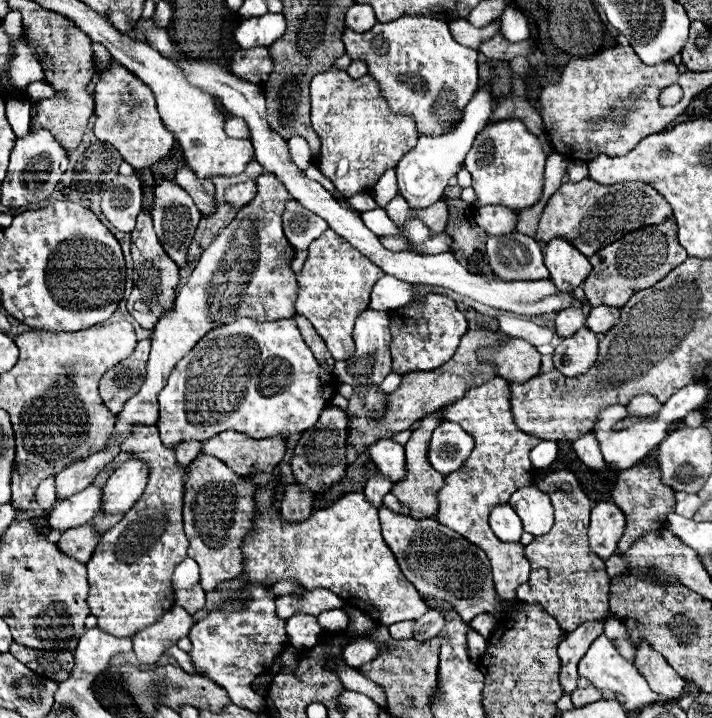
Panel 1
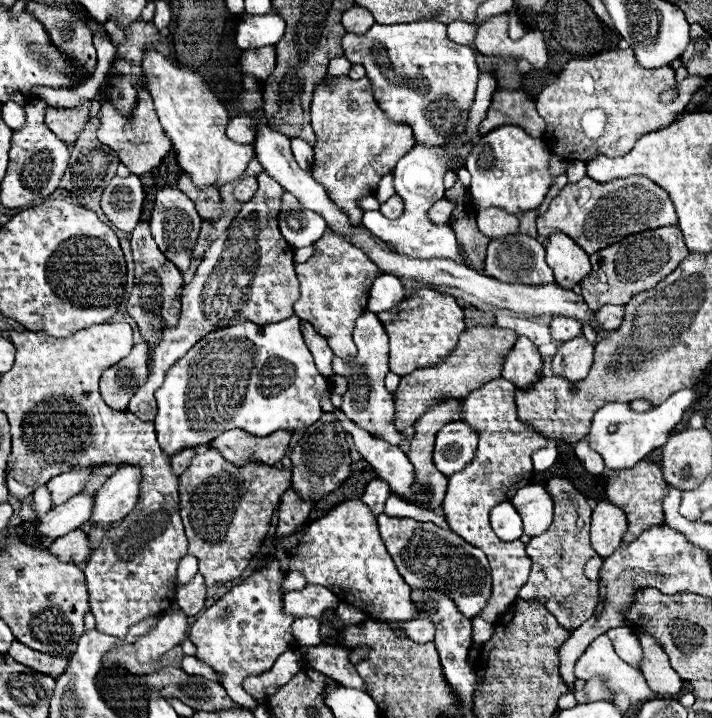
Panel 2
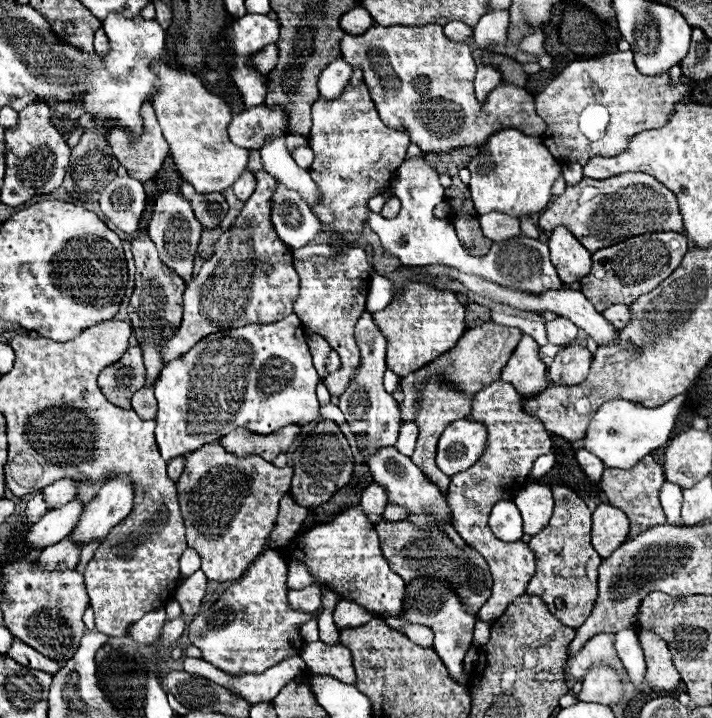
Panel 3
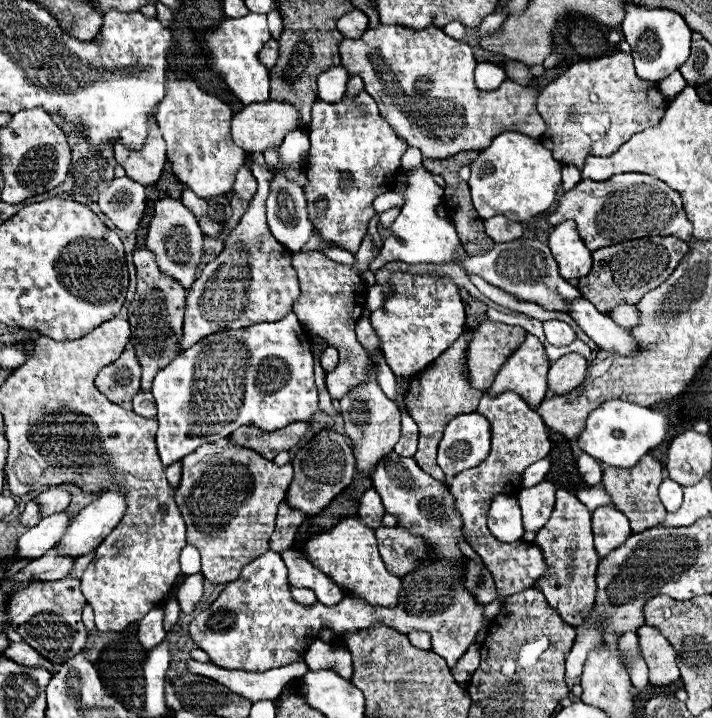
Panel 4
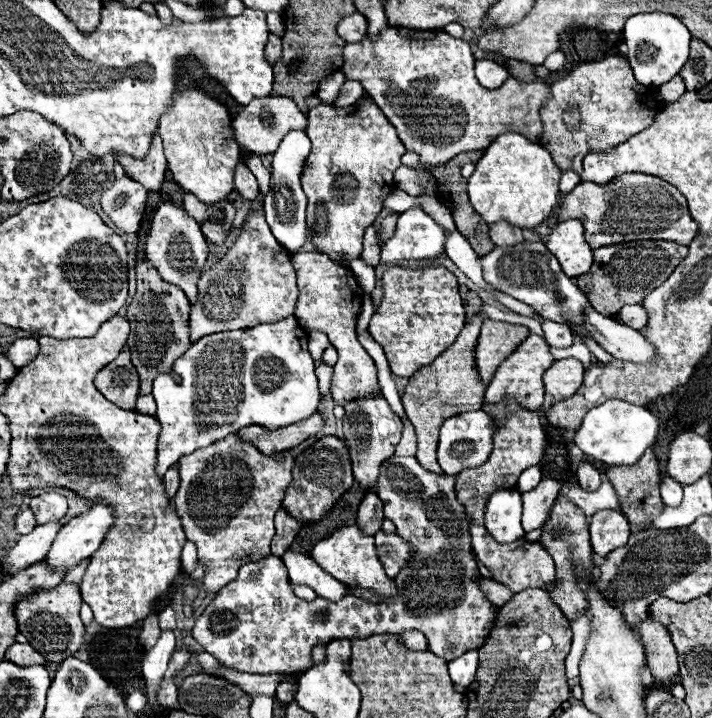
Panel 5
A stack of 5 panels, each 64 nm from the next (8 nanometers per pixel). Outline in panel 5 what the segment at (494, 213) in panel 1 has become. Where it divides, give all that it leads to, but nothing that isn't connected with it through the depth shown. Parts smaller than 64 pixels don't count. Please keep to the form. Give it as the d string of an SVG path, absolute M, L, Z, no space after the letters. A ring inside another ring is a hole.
M496 222L490 226L490 238L496 246L500 248L508 248L512 244L520 244L524 242L522 238L522 230L520 228L514 228L510 226L508 222Z

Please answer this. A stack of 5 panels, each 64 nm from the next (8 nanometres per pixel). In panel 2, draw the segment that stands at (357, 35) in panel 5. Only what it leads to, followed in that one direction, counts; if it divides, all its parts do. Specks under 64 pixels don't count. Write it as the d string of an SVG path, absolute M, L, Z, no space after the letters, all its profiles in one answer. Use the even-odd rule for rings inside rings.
M354 6L342 14L342 26L348 32L356 32L356 34L366 32L374 22L376 22L374 16L366 8L360 8L360 6Z

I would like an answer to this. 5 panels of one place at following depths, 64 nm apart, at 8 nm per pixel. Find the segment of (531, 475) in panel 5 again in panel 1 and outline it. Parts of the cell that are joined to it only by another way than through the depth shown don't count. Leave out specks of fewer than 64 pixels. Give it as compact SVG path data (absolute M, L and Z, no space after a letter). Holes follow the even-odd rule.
M542 440L542 442L530 452L530 460L532 460L532 464L534 464L536 470L542 470L542 468L548 468L548 466L556 460L556 454L558 454L556 442Z

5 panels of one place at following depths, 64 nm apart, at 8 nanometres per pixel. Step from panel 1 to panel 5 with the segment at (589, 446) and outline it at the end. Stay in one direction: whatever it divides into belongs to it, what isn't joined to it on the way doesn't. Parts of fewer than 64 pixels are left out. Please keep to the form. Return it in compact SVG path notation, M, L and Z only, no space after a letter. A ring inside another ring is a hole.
M590 462L580 464L580 468L576 472L576 478L578 478L580 488L584 488L584 490L592 492L592 490L596 490L600 486L600 472Z

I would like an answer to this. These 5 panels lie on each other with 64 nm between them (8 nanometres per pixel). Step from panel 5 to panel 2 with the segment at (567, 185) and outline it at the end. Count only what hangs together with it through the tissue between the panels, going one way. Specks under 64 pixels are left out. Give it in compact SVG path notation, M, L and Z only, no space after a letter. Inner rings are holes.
M570 162L568 164L568 168L566 168L566 176L568 176L568 182L578 182L578 180L582 180L584 176L586 176L586 164L584 162Z

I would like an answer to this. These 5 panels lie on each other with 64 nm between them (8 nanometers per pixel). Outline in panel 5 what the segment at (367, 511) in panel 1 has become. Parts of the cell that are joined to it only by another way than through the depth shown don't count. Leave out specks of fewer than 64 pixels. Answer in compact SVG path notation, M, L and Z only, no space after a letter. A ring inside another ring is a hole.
M346 526L334 532L332 536L320 540L312 548L312 558L322 566L324 572L332 574L336 580L348 584L348 586L360 586L374 590L378 594L384 594L386 598L396 594L394 580L384 574L384 568L380 560L376 558L376 548L374 548L374 536L364 536L358 526Z

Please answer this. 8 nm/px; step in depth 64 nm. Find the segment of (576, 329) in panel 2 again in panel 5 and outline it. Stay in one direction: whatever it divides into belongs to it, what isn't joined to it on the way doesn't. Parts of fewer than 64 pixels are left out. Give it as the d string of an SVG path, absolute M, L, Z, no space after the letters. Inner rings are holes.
M544 320L542 322L542 330L544 330L544 338L550 346L554 348L568 348L574 342L574 336L570 332L568 326L552 322L552 320Z

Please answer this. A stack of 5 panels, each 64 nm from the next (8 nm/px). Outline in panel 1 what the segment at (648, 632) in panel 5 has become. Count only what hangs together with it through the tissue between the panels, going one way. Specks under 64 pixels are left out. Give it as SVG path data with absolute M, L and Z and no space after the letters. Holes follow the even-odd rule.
M646 640L640 642L634 664L656 694L662 694L666 698L678 698L682 694L686 680L680 678L674 668L666 662L666 658L660 652L652 650Z

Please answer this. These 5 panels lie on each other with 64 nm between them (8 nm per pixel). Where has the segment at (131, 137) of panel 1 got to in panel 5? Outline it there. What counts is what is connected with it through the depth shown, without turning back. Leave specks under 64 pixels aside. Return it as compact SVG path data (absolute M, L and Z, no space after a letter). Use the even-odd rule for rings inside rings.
M154 134L152 146L146 154L144 160L136 160L132 156L118 154L118 162L126 170L126 176L140 182L146 190L160 190L166 174L166 158L164 158L164 148L162 140L158 134Z

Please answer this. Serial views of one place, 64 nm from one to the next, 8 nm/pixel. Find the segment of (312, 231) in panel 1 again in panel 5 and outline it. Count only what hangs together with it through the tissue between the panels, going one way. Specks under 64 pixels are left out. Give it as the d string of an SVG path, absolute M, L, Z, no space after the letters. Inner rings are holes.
M288 132L286 138L280 142L278 150L274 152L272 160L272 178L270 178L270 192L264 198L264 212L266 222L276 236L276 240L290 252L298 252L298 248L306 242L306 196L300 186L300 174L304 168L304 162L310 154L310 140L306 132Z

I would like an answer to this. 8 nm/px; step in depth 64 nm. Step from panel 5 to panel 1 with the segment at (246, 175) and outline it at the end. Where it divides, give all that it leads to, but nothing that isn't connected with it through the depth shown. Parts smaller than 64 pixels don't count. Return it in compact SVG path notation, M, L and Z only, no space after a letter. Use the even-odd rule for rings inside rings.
M248 180L242 184L236 184L232 188L228 188L226 192L226 200L234 206L234 208L242 208L242 204L248 204L252 200L252 196L256 196L256 182Z

